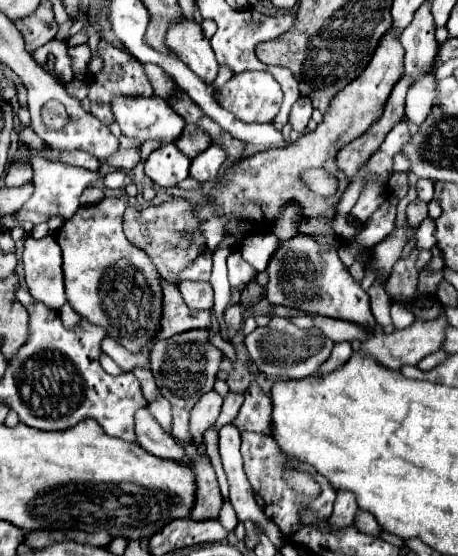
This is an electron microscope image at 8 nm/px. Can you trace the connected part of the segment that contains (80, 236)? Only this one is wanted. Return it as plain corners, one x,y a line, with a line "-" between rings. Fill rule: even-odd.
106,197
96,205
80,207
72,219
68,219
58,231
56,241
62,247
64,257
64,285
68,303
80,317
88,317
108,331
112,339
122,343
130,353
140,353
146,345
152,345
162,317
162,291
158,271
146,253
134,247
122,233
122,213
126,209
124,197

